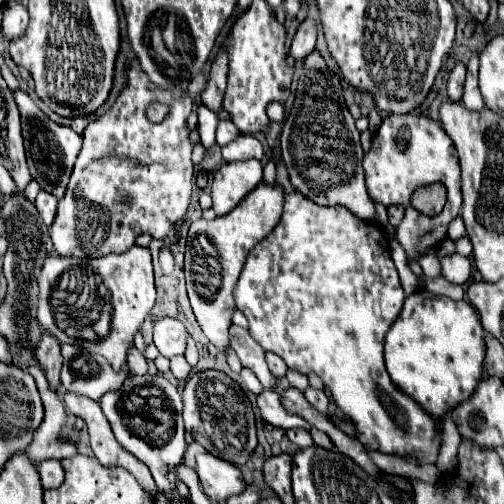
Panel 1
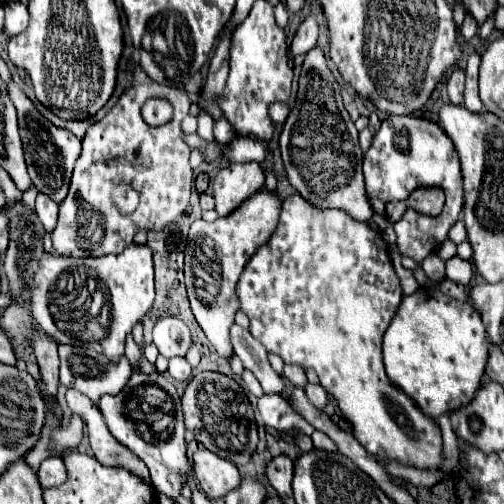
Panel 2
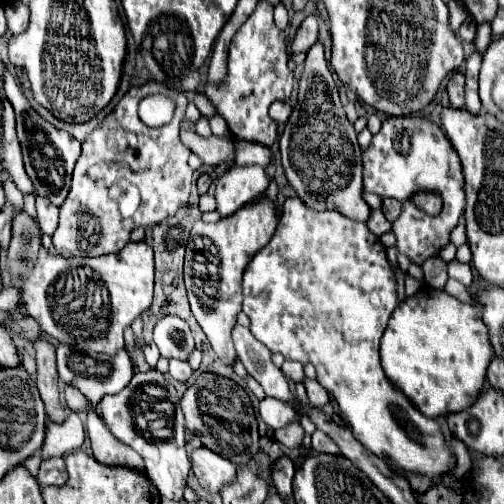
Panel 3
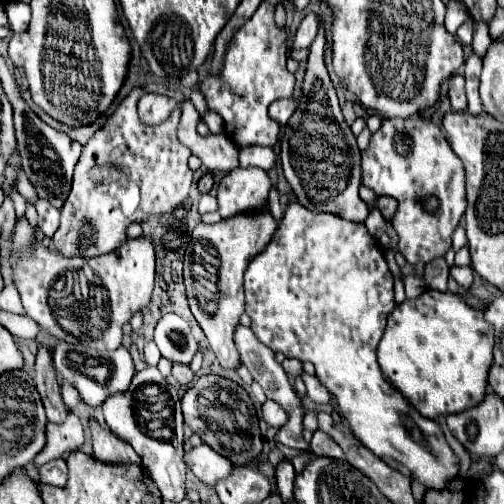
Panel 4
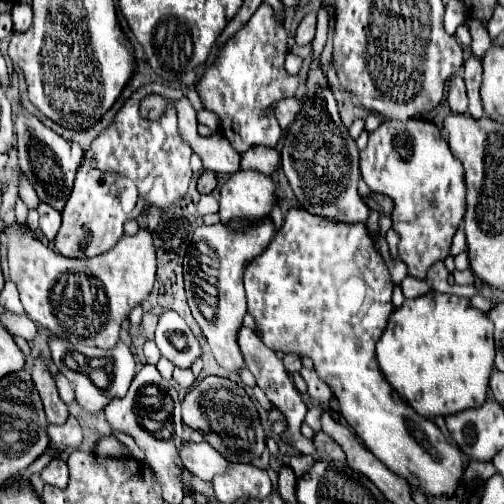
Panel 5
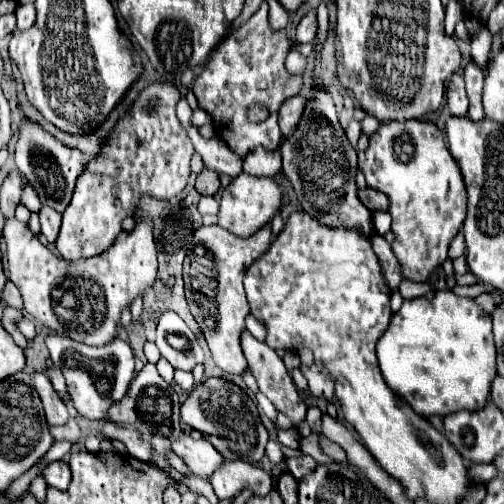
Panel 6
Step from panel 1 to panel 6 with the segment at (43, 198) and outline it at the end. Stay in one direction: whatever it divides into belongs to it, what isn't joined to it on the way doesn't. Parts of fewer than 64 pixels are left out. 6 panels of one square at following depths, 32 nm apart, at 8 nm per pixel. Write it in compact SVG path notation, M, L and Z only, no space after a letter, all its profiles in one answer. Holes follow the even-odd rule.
M44 206L40 210L40 224L42 224L42 234L48 238L48 242L56 242L58 230L60 230L60 220L62 216L58 212L52 212L52 208Z

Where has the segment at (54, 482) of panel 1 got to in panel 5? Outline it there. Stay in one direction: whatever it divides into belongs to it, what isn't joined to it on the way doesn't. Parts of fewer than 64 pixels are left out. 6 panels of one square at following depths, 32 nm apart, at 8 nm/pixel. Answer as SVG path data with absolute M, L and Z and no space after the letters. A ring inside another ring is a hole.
M62 458L52 460L44 470L42 470L42 480L46 484L52 484L56 488L66 488L68 484L68 466Z

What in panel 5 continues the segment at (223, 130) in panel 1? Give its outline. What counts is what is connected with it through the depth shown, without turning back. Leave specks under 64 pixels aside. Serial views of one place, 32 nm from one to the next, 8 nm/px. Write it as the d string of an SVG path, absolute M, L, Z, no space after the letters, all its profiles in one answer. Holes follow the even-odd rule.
M206 109L197 112L198 124L203 124L208 126L213 133L218 133L220 131L220 121L218 116L213 112Z

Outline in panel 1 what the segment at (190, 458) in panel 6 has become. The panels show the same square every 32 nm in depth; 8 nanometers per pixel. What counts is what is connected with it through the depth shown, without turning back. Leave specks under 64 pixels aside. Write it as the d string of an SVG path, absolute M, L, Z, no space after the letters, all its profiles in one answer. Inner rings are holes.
M210 452L198 454L196 464L195 470L200 485L213 503L226 500L228 496L244 490L244 478L234 464L222 460Z

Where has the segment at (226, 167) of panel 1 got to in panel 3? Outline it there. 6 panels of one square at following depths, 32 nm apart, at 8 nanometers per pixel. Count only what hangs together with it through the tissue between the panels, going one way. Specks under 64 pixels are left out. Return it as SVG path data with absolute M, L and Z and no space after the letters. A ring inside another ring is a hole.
M232 166L216 182L216 202L222 218L232 216L246 204L266 196L270 180L260 166Z

